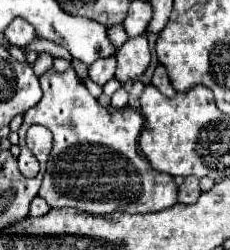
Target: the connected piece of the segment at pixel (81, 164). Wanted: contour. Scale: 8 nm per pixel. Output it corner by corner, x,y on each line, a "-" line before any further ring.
54,69
46,71
40,77
40,87
42,87
42,99
38,105
28,109
24,113
24,123
18,131
20,135
20,157
26,159
26,131
30,125
42,125
48,127
54,135
54,145
52,153
48,159
48,169
42,179
40,187
40,197
52,207
74,207
78,211
94,213
94,215
106,215
114,211
122,213
150,213
150,211
162,211
166,207
172,207
176,203
176,183
174,177
168,177
166,173
158,173
148,165
148,159
136,151
136,139
140,137
140,129
144,127
144,117
134,111
132,107
124,107
120,111
116,109
104,109
98,105
98,101
88,93
86,85
80,83
76,73
72,69
64,73
56,73

